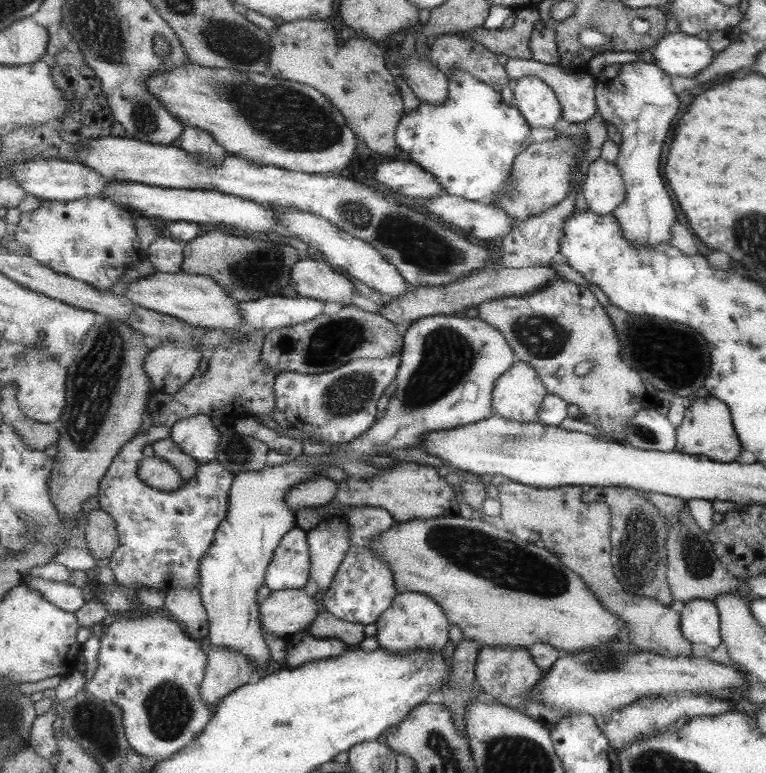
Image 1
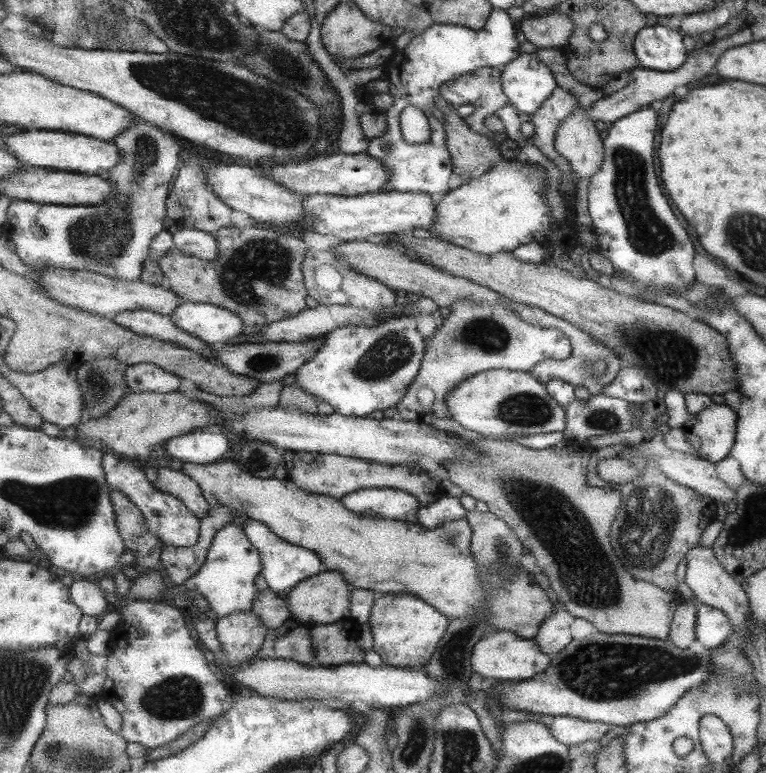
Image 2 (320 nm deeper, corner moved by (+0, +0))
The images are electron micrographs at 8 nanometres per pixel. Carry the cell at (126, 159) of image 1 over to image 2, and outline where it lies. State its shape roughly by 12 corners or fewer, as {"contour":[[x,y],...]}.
{"contour":[[83,134],[5,135],[23,165],[104,176],[119,146]]}

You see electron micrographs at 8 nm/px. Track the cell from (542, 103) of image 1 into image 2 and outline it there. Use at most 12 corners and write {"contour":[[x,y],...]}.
{"contour":[[537,52],[503,69],[505,95],[535,115],[558,88]]}

